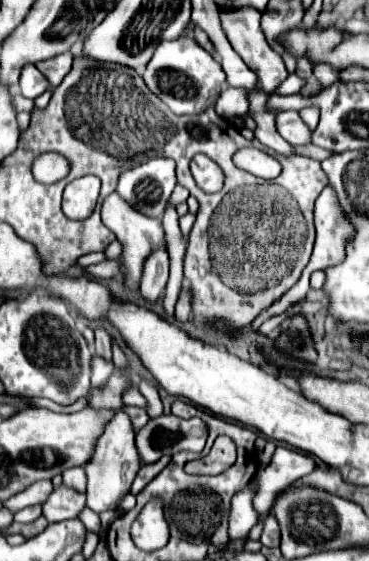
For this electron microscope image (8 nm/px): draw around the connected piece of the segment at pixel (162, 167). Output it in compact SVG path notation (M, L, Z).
M155 157L125 171L119 179L117 193L143 215L159 217L165 211L175 185L175 161Z

